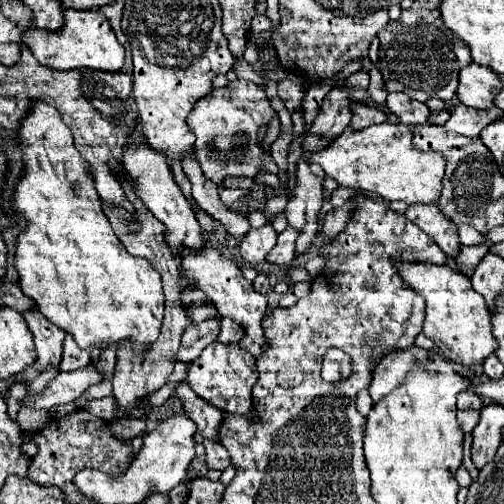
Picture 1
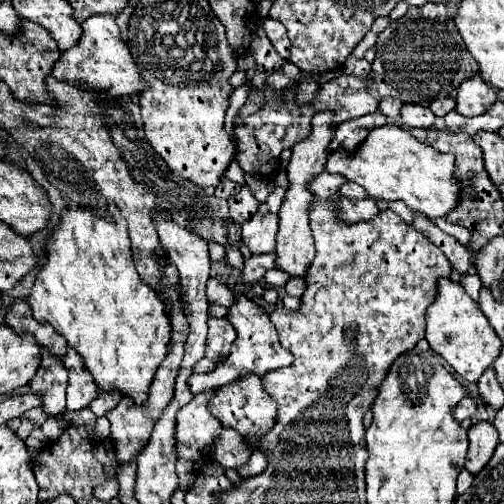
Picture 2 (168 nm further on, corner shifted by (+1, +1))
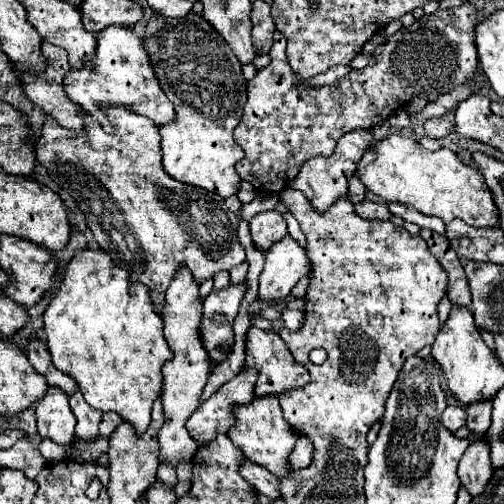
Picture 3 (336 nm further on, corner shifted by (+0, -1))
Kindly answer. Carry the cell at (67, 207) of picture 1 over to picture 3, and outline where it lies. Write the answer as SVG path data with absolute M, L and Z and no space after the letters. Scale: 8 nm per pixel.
M81 248L65 266L61 284L43 312L43 324L53 364L75 378L87 404L101 412L117 412L143 434L151 422L151 406L161 394L161 366L173 358L163 336L163 320L153 308L145 284L131 282L129 270L117 266L105 250Z

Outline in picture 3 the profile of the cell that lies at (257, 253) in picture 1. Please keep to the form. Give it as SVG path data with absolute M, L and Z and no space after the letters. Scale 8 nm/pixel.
M269 210L269 212L257 214L249 222L249 230L251 230L251 238L257 244L257 248L267 252L271 248L271 244L275 244L277 240L281 240L287 234L287 224L285 224L281 212Z

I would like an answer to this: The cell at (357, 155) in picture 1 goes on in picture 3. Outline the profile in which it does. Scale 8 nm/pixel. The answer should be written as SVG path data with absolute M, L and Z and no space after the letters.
M391 134L367 150L357 166L357 176L367 192L377 194L385 202L405 204L427 216L437 216L445 224L461 218L479 228L497 226L497 206L493 204L485 178L479 170L459 162L455 152L447 148L431 152L403 134Z

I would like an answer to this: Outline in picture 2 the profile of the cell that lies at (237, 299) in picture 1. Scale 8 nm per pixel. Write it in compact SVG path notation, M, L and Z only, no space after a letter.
M238 296L236 304L230 308L228 320L230 320L230 324L234 326L234 330L238 334L238 338L236 338L236 342L232 346L232 352L224 362L218 363L214 372L192 374L190 390L193 394L212 390L216 386L224 386L228 382L236 382L236 378L244 378L248 374L256 374L256 376L262 378L264 374L268 374L272 370L280 370L284 366L292 366L292 362L294 362L294 356L280 346L276 328L270 322L270 318L266 316L266 312L258 304L248 300L246 296Z

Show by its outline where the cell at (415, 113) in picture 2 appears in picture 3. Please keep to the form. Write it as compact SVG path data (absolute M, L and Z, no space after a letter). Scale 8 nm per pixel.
M443 118L425 120L423 130L427 132L427 136L429 136L429 138L443 138L445 134L449 134L449 130L453 130L453 122L443 120Z

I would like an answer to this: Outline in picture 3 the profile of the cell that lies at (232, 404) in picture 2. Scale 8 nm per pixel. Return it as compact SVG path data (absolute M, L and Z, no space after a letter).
M261 396L261 398L253 398L249 404L233 404L233 416L235 416L235 424L227 432L233 444L237 444L237 448L241 448L251 462L265 466L277 478L285 478L289 472L287 456L299 436L285 422L277 396Z

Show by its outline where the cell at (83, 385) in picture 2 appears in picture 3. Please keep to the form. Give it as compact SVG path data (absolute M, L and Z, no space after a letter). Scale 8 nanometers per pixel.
M79 388L69 394L69 402L71 402L71 410L73 410L75 416L77 416L75 434L77 434L81 440L95 440L95 438L99 438L97 426L99 426L99 422L101 422L103 412L101 412L101 410L95 410L95 408L89 408L89 404L85 404L85 398L81 396Z

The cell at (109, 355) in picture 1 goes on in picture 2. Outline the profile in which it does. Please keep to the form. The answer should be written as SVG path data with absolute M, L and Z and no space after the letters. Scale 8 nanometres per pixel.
M98 390L98 400L94 400L90 404L90 410L100 418L104 414L108 414L110 410L114 410L120 402L120 394L118 392L100 392Z

